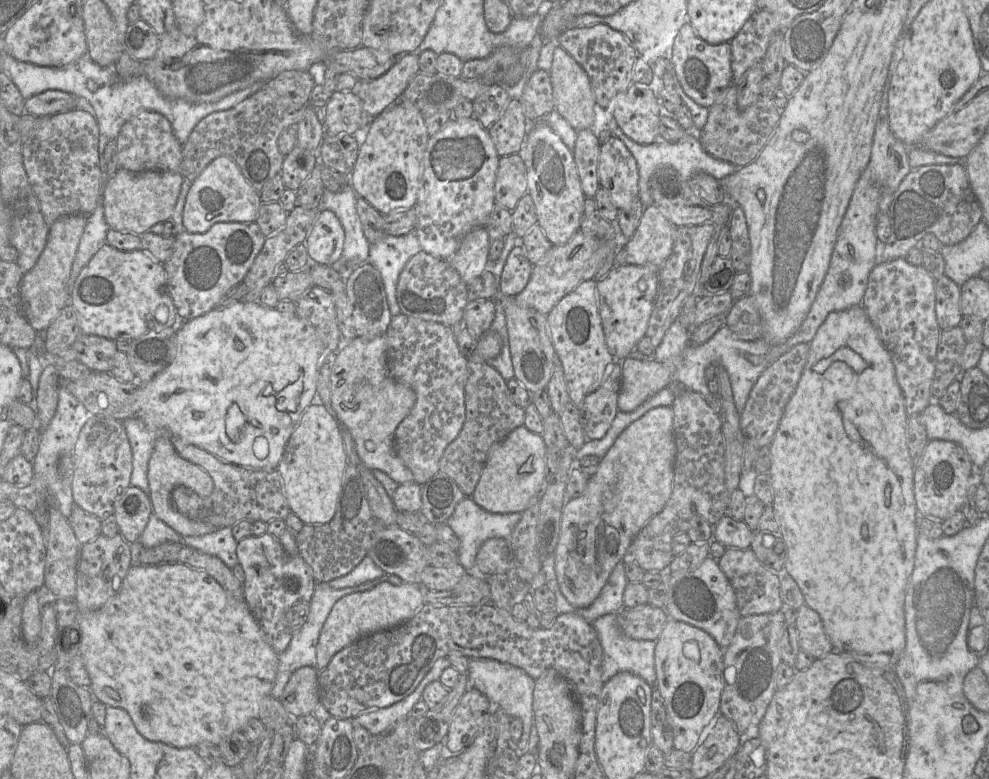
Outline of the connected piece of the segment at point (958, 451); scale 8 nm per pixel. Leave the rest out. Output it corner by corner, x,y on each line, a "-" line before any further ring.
929,440
922,459
914,470
914,496
918,514
921,517
944,521
955,512
961,511
972,466
968,454
957,443

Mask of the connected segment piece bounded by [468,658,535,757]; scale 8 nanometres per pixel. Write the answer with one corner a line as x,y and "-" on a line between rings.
469,658
468,663
469,687
483,693
496,708
503,709
510,718
520,718
523,722
521,739
516,744
510,743
519,757
528,752
528,742
532,725
534,724
533,692
535,680
523,669
508,663
490,658

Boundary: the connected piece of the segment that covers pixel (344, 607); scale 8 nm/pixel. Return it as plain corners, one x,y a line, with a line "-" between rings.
384,582
370,590
343,596
334,604
321,629
316,649
317,671
324,670
336,653
358,639
410,620
424,604
423,587
406,582
399,585

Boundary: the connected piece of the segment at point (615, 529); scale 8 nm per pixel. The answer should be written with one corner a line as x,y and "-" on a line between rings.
672,407
653,408
620,433
582,495
566,501
554,558
560,591
571,605
586,608
596,600
634,537
666,506
673,490
675,461

